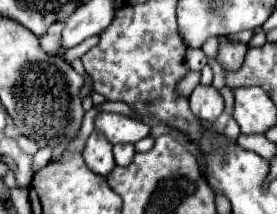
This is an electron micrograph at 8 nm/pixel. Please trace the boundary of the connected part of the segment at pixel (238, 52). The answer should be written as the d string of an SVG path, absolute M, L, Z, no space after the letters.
M218 37L218 55L216 61L222 63L226 71L236 71L244 63L244 55L248 51L248 45L240 41L230 41L228 37Z

